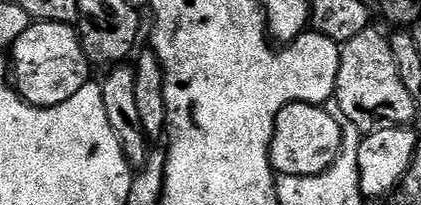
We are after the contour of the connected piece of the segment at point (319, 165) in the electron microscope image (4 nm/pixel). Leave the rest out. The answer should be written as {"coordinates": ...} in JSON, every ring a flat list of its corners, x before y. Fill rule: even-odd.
{"coordinates":[[290,104,277,114,271,139,271,167,280,177,320,176,343,149,343,124,318,104]]}

